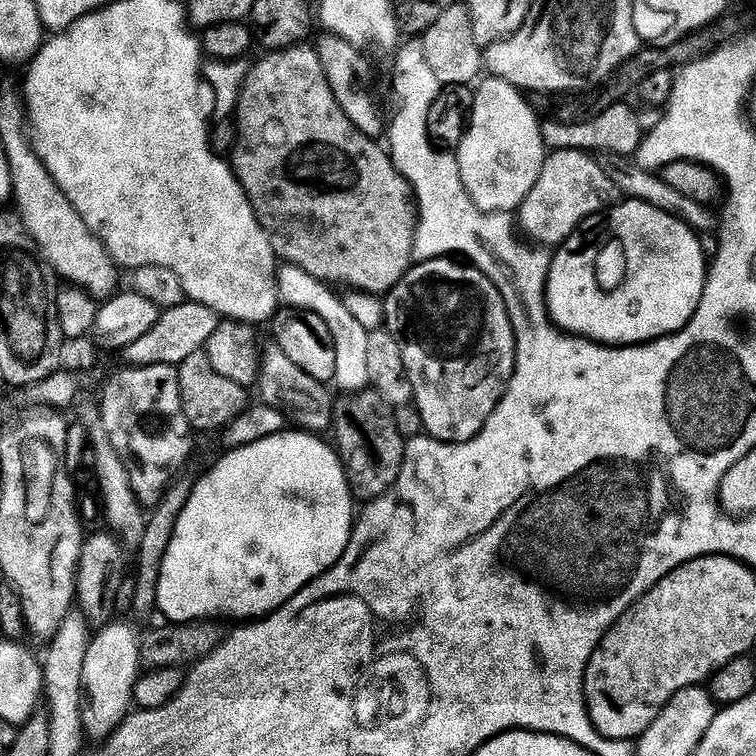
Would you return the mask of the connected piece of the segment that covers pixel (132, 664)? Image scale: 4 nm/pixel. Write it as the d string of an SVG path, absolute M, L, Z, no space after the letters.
M118 618L99 625L91 633L86 646L86 658L82 658L82 722L89 737L109 736L121 724L133 707L132 691L137 676L141 675L140 641L138 632Z

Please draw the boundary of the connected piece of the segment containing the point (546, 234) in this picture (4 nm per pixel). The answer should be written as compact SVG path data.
M557 147L553 150L545 155L534 186L516 210L519 229L542 246L559 245L587 216L597 215L618 200L618 191L602 174L595 155L578 149Z

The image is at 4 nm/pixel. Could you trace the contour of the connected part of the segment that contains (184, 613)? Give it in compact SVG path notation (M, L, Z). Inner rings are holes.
M303 430L275 432L266 438L258 438L258 442L221 451L221 456L201 474L200 478L198 476L195 479L188 501L182 506L181 513L174 522L173 536L166 546L165 556L161 562L156 608L159 615L164 615L165 621L183 622L220 616L259 618L273 612L278 605L290 599L303 584L309 584L315 576L322 574L325 568L329 568L339 558L342 550L346 550L346 542L350 538L354 523L354 497L348 489L348 480L344 476L344 468L340 465L340 457L336 455L335 447L331 443L323 444L320 440L323 439L319 435Z

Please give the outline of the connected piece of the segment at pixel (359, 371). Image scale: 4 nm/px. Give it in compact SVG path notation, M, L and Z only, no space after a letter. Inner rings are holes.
M281 263L276 270L276 295L285 305L310 310L326 322L326 330L330 330L330 338L334 338L334 374L332 380L341 389L341 393L358 392L369 387L366 378L366 334L369 329L362 326L347 309L345 301L336 297L331 287L323 280L306 274L293 264Z

